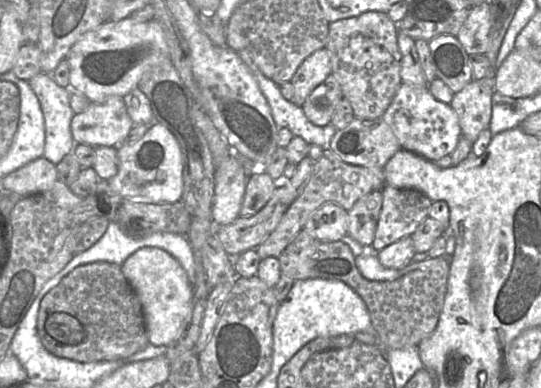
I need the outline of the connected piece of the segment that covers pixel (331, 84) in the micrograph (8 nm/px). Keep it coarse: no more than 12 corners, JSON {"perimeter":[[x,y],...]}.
{"perimeter":[[331,73],[307,97],[302,110],[317,126],[329,125],[343,99]]}

